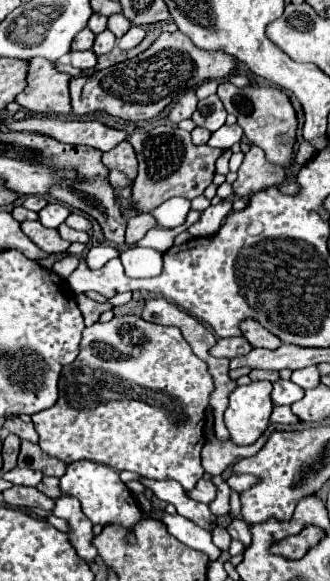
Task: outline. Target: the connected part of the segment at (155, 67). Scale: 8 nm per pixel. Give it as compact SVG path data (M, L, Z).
M180 31L160 33L158 39L134 59L116 63L92 75L70 79L70 99L74 115L108 113L126 121L148 121L158 117L178 95L204 81L228 79L236 73L238 61L222 51L202 51Z

